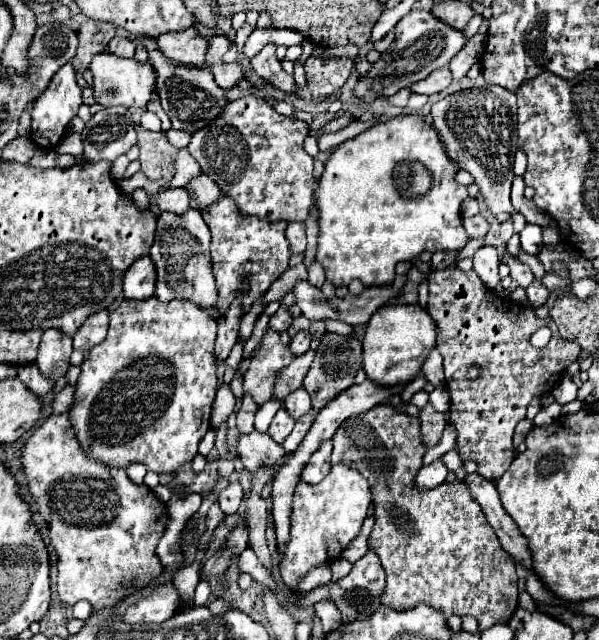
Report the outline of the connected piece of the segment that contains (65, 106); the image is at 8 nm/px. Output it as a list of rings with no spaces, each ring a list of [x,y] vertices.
[[[68,62],[52,76],[48,88],[32,104],[32,134],[30,136],[34,138],[34,142],[44,150],[54,150],[60,138],[66,134],[68,122],[78,114],[80,106],[82,106],[82,88],[76,84],[76,70]]]

